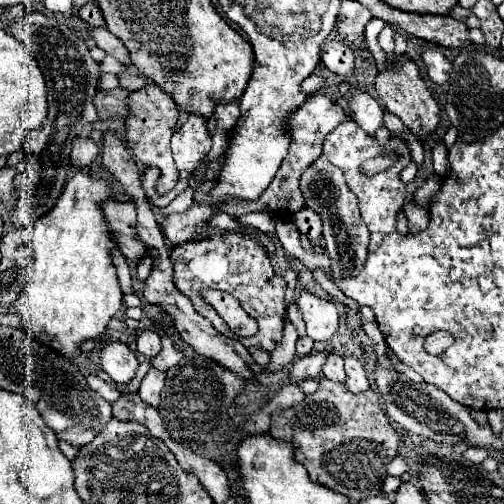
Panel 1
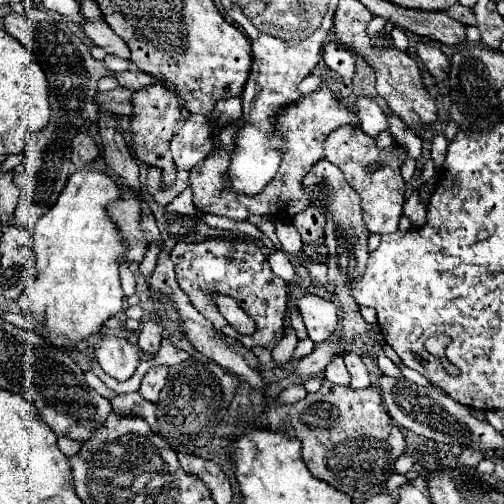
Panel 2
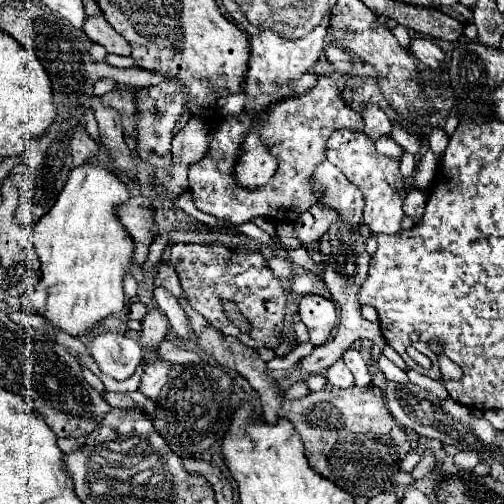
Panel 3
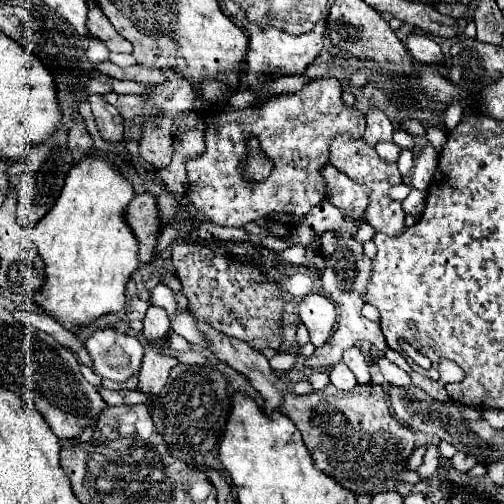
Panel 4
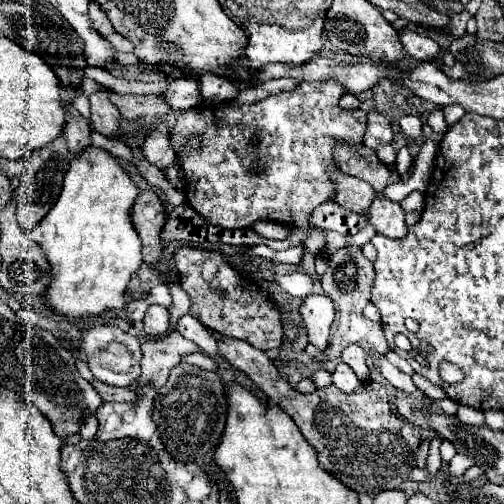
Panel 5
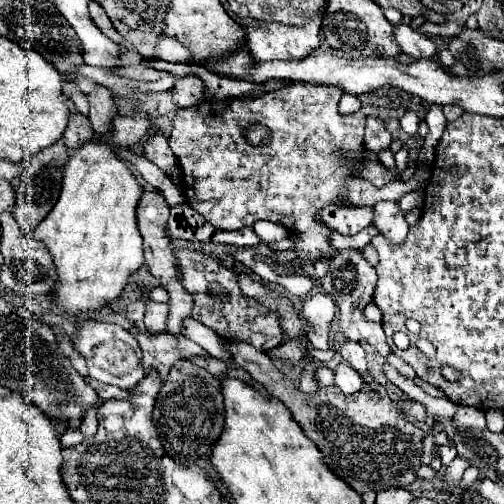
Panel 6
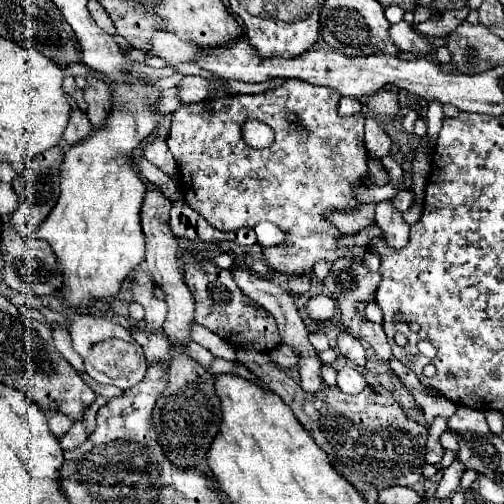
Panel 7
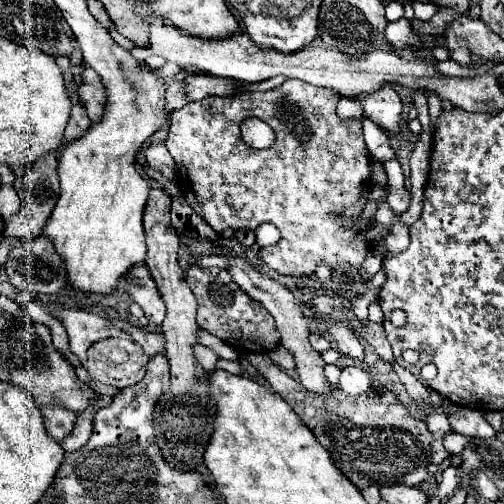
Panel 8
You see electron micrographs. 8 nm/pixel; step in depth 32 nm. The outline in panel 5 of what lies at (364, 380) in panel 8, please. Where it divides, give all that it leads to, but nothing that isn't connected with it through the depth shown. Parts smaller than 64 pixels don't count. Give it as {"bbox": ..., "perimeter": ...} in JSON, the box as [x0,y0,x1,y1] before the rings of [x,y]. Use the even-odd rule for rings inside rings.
{"bbox":[332,362,360,392],"perimeter":[[[340,362],[332,372],[332,384],[338,386],[342,392],[354,392],[360,386],[360,380],[352,372],[352,368],[348,368],[344,362]]]}

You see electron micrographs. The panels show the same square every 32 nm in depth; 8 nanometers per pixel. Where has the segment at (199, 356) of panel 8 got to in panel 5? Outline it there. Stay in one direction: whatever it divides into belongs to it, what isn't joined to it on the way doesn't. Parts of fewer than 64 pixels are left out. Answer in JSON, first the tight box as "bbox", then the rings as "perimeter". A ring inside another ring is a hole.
{"bbox":[140,332,200,390],"perimeter":[[[168,332],[162,338],[142,338],[142,374],[140,374],[140,388],[152,386],[160,390],[166,380],[172,366],[180,362],[184,354],[198,352],[200,348],[182,338],[178,332]]]}

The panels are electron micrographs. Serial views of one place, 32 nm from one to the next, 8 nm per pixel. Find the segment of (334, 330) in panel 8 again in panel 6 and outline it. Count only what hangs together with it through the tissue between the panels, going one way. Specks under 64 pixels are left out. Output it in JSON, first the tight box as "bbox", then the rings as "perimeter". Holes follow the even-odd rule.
{"bbox":[340,342,366,374],"perimeter":[[[346,342],[340,354],[358,374],[366,374],[366,352],[358,342]]]}

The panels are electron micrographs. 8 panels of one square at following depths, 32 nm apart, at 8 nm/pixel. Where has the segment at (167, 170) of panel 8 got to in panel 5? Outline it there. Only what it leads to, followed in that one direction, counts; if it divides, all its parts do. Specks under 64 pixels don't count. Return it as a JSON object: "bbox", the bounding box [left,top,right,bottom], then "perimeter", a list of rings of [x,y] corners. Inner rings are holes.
{"bbox":[140,124,174,170],"perimeter":[[[160,124],[156,128],[150,128],[142,146],[140,146],[140,152],[150,164],[158,166],[160,170],[168,168],[174,162],[174,150],[170,146],[168,126]]]}

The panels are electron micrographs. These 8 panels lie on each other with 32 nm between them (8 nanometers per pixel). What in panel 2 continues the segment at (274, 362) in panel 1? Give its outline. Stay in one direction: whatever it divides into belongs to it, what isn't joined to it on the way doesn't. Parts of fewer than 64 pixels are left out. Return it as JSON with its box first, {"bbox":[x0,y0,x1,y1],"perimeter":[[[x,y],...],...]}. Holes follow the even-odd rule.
{"bbox":[272,326,298,364],"perimeter":[[[288,326],[288,328],[286,328],[284,338],[282,338],[282,340],[280,340],[280,344],[272,350],[272,360],[274,360],[276,364],[286,364],[286,362],[290,362],[290,360],[292,360],[292,356],[294,356],[296,342],[298,342],[296,332],[294,332],[294,328],[292,328],[292,326]]]}

